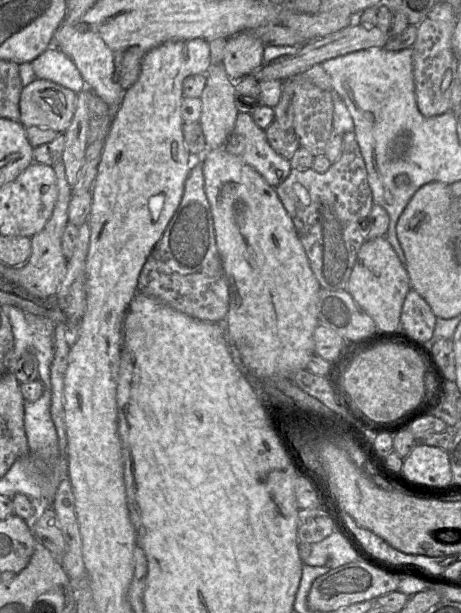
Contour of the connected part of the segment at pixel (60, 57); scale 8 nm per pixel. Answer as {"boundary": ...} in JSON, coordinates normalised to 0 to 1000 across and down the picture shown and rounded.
{"boundary":[[[117,75],[67,100],[67,106],[78,127],[106,131],[163,152],[189,144],[161,101]]]}

